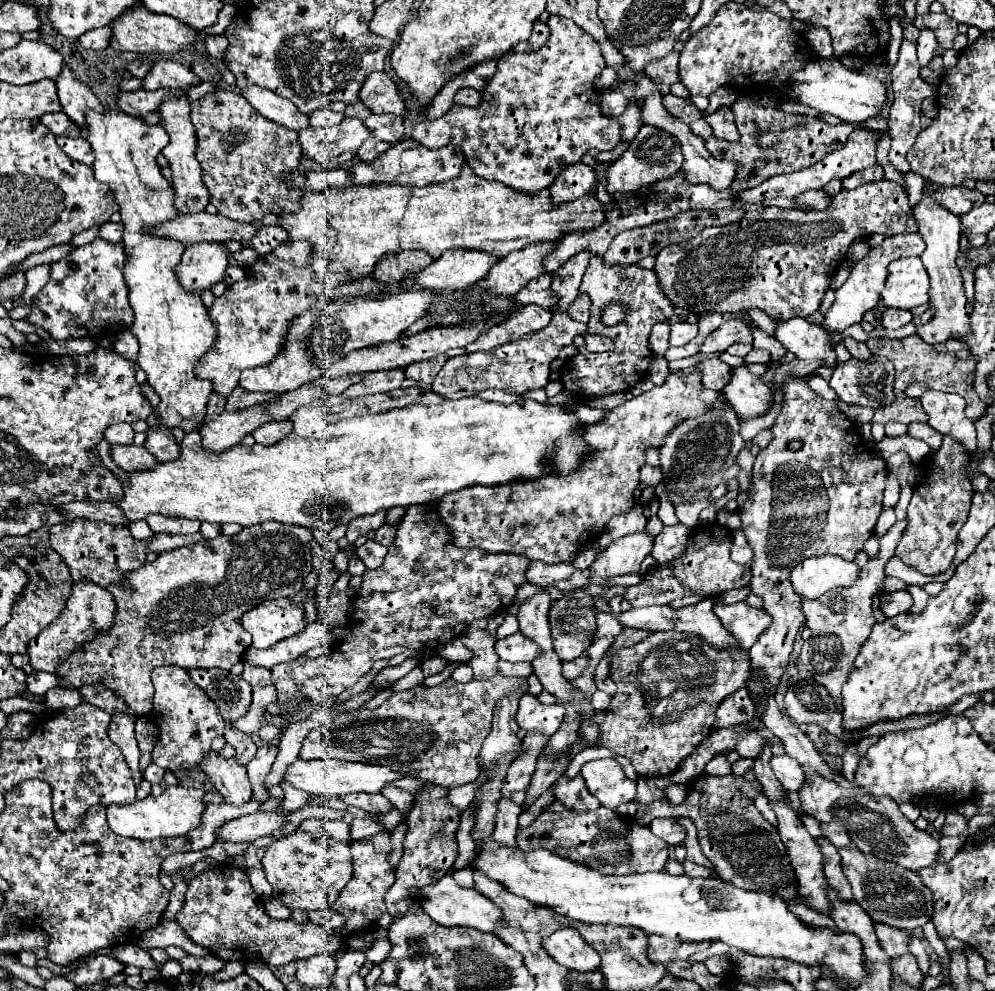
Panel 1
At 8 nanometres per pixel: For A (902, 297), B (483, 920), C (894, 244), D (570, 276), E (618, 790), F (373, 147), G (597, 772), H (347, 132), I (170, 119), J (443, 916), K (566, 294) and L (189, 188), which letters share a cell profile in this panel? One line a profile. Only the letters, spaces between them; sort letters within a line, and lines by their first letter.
A
B J
C
D K
E G
F
H
I L

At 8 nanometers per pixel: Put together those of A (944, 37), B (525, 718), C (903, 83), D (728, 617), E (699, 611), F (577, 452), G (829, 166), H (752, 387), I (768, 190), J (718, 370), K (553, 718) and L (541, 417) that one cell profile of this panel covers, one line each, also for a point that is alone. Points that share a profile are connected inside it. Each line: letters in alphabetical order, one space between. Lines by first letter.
A
B K
C
D
E
F L
G I
H
J

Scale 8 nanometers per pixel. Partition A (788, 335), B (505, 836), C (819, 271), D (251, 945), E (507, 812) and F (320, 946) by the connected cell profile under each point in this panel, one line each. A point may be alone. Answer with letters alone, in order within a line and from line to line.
A
B E
C
D F

